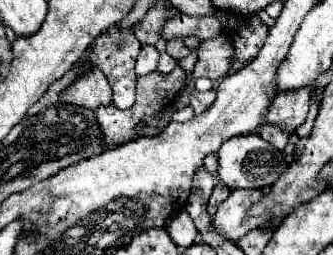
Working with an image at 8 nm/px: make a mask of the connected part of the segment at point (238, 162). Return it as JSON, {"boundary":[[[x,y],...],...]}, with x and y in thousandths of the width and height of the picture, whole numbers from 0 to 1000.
{"boundary":[[[769,522],[697,537],[655,592],[655,694],[661,718],[685,725],[691,741],[751,741],[751,733],[793,741],[817,725],[859,671],[865,671],[865,639],[853,631],[853,600],[823,584],[805,553],[793,553]]]}

